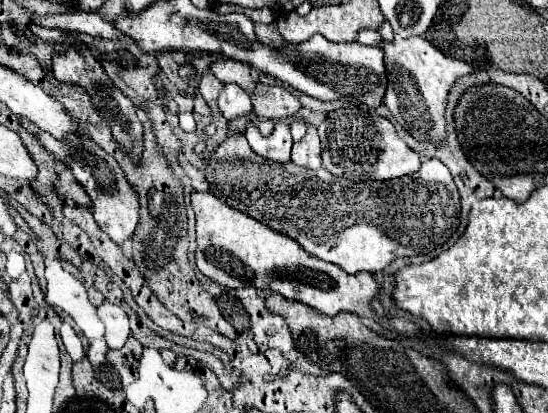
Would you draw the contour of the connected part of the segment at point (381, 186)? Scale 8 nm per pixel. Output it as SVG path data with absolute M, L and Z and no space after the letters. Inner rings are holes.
M231 132L223 144L219 144L207 158L207 182L211 190L227 202L229 206L257 218L269 228L287 234L297 240L309 254L341 266L345 272L381 272L397 256L417 256L447 250L453 240L451 236L459 232L459 194L451 178L449 168L437 160L429 158L421 164L419 172L413 176L401 176L385 182L351 182L321 170L301 170L297 164L277 164L253 154L243 134Z

